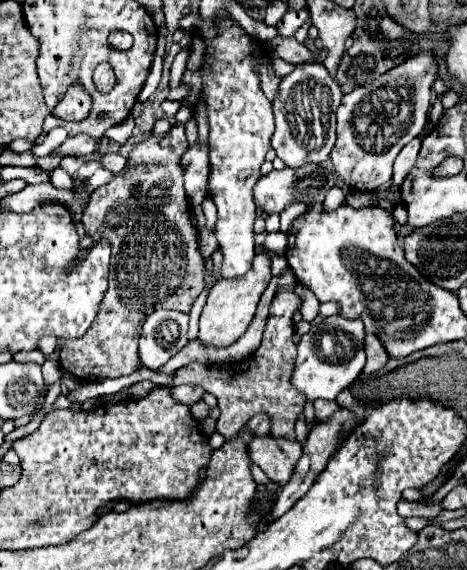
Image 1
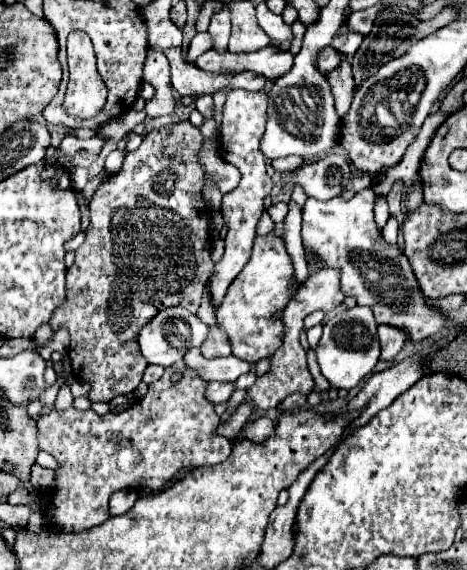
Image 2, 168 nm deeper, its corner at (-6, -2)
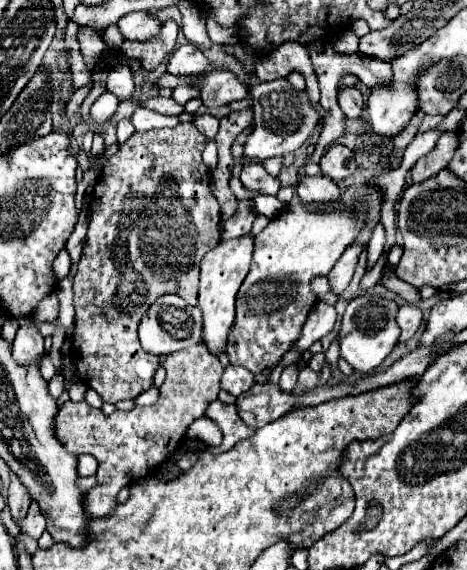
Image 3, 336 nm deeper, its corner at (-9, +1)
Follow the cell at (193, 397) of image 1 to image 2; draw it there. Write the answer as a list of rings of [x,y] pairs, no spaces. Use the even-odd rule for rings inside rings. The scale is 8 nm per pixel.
[[[209,382],[207,390],[205,390],[205,398],[213,404],[221,404],[221,402],[229,400],[233,390],[235,390],[235,384],[231,384],[231,382]]]

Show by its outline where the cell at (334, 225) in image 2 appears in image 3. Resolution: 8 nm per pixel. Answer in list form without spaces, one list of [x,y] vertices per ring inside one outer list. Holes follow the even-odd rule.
[[[298,175],[298,193],[300,193],[300,201],[304,205],[322,205],[322,203],[334,203],[338,201],[340,189],[336,187],[336,183],[326,177],[326,175]]]

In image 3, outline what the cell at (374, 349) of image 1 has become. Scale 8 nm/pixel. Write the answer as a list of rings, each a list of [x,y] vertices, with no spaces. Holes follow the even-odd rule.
[[[402,305],[398,315],[396,315],[396,321],[402,329],[402,335],[400,335],[400,341],[408,341],[420,327],[422,323],[422,311],[416,307],[416,305]]]

